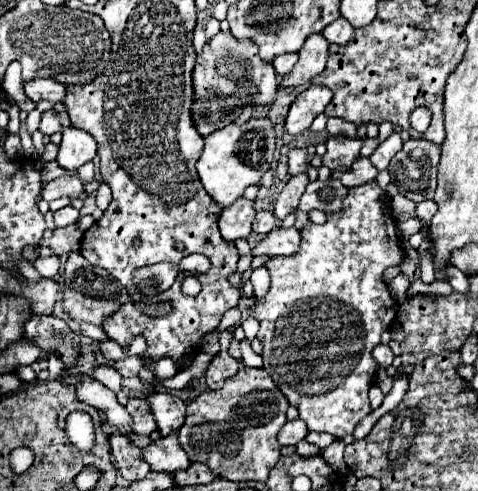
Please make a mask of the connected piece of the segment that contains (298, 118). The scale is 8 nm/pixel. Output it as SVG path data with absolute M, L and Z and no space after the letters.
M310 86L304 90L290 106L288 118L286 118L286 132L296 136L310 128L312 120L324 112L324 108L330 104L332 92L324 86Z

